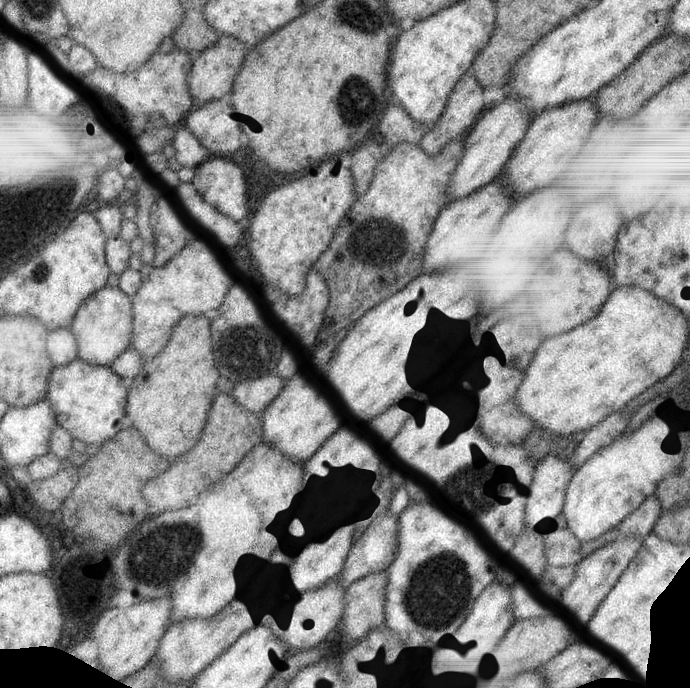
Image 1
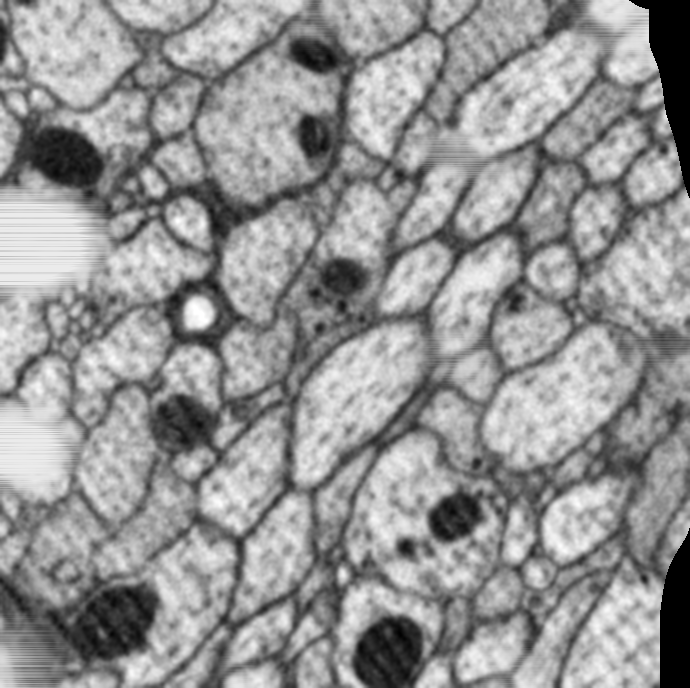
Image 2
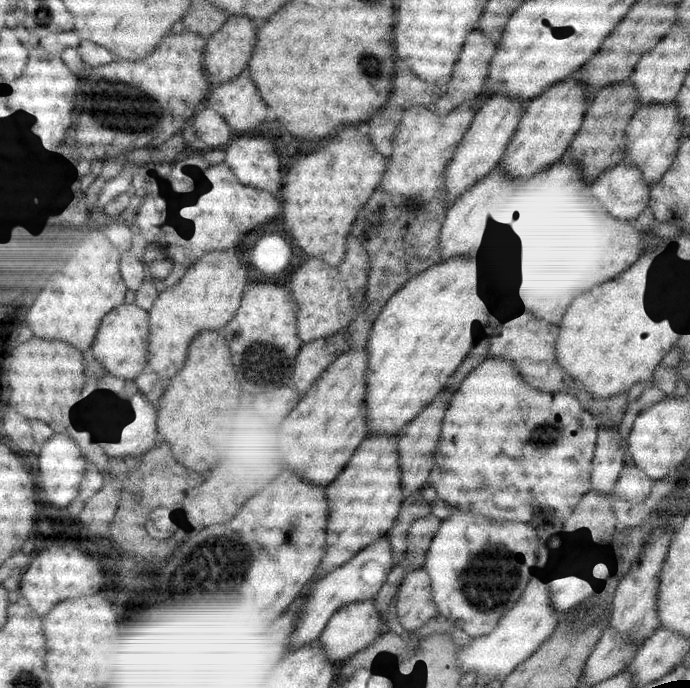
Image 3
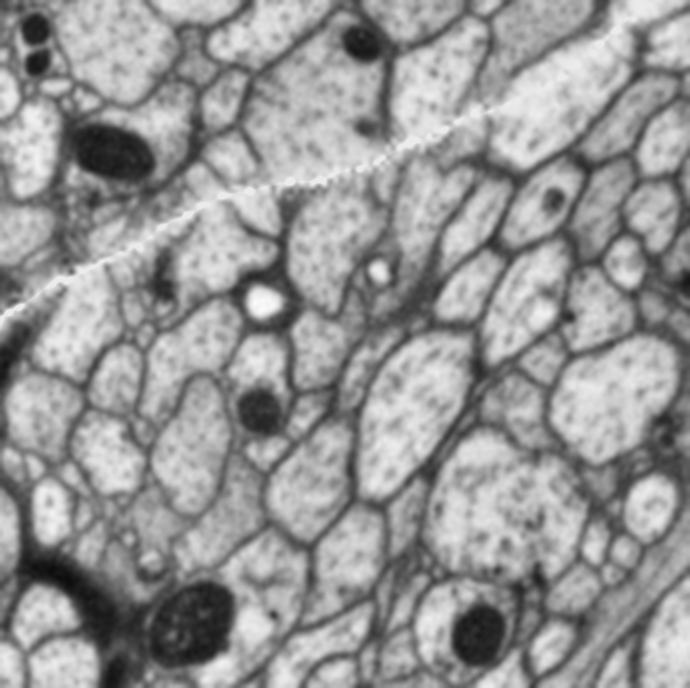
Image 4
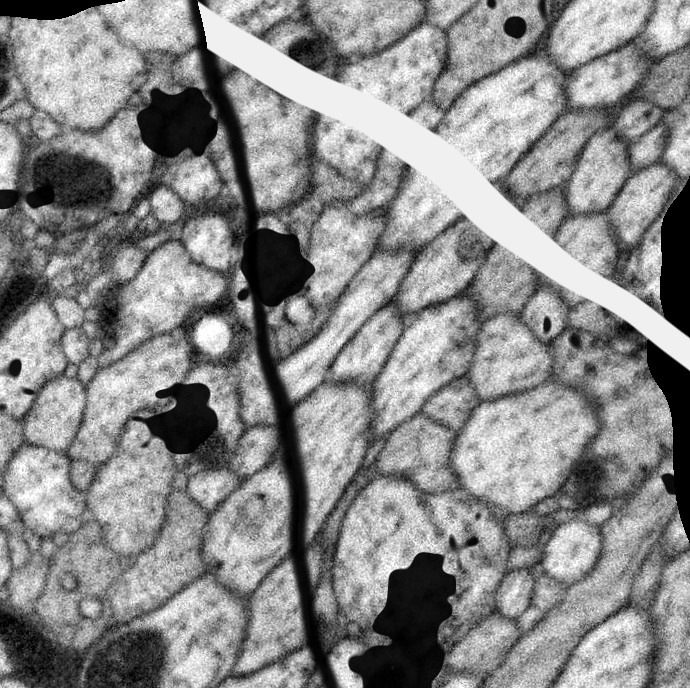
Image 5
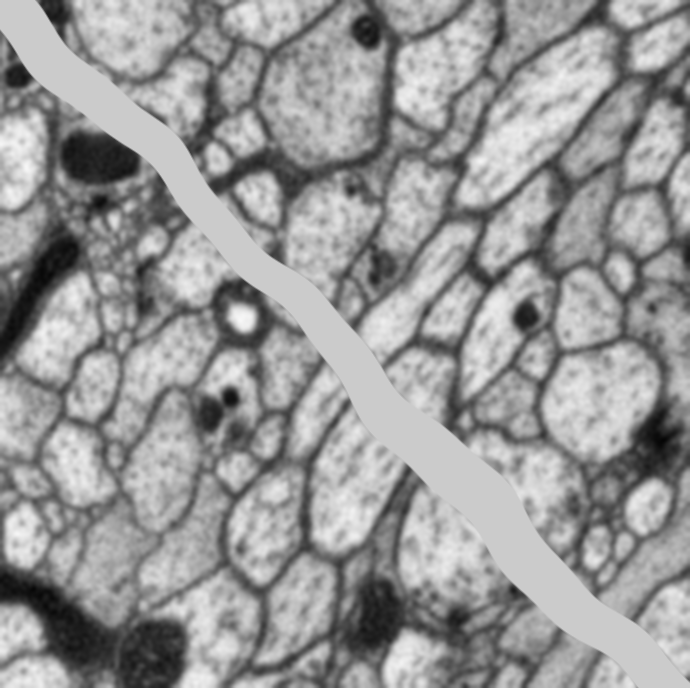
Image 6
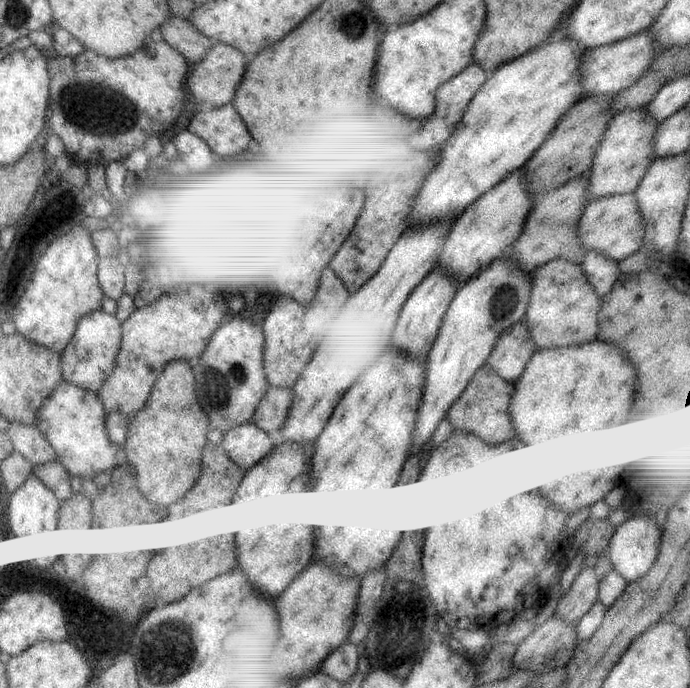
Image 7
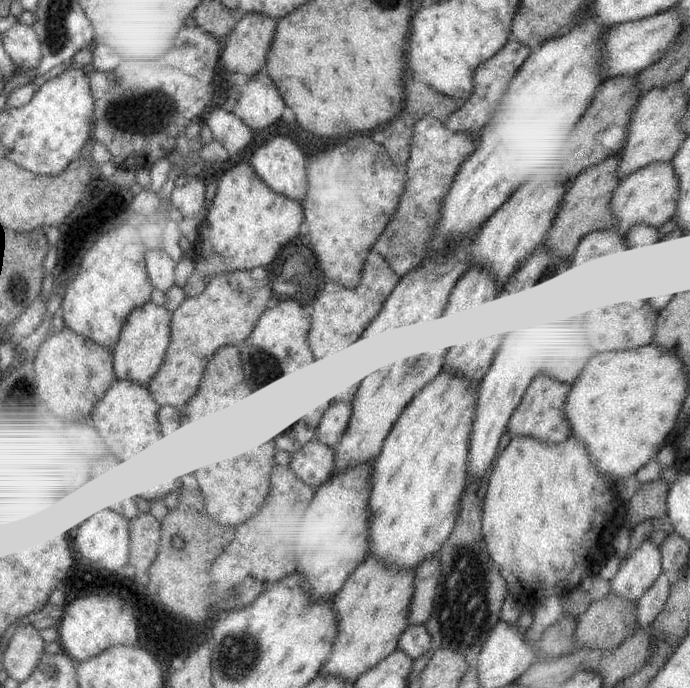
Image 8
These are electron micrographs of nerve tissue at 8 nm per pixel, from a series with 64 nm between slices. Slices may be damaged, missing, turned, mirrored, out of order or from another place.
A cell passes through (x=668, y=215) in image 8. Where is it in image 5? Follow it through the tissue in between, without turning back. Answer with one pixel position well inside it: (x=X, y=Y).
(x=585, y=242)

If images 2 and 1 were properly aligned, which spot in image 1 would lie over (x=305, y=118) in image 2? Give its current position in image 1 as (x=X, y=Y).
(x=345, y=80)

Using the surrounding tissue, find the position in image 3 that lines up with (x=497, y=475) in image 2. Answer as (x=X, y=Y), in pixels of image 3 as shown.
(x=584, y=391)

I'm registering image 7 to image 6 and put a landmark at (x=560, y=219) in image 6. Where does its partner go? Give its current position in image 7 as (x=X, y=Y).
(x=543, y=210)

